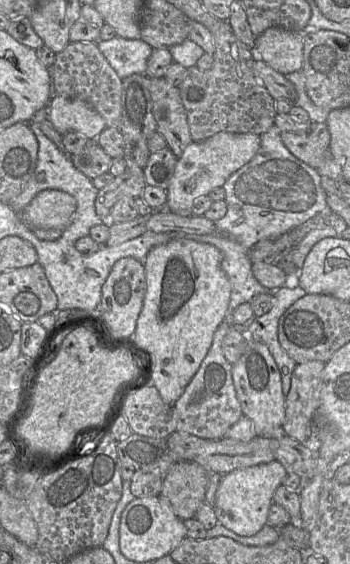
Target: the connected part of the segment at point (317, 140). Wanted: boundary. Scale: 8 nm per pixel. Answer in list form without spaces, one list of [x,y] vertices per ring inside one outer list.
[[[312,122],[306,135],[281,132],[281,139],[298,159],[317,169],[329,154],[330,133],[326,122]]]

